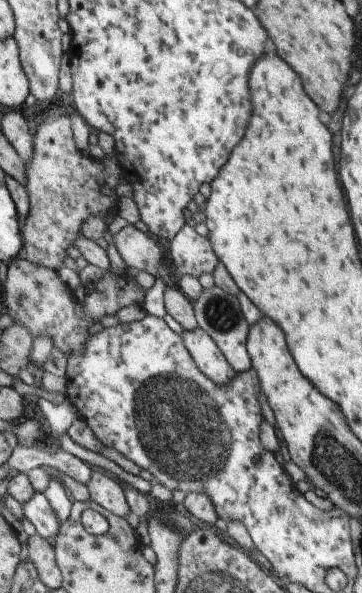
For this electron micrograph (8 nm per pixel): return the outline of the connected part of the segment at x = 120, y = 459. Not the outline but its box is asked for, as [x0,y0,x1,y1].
[65,420,140,476]

